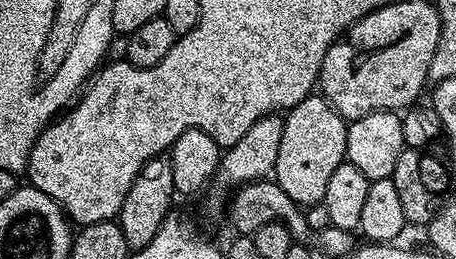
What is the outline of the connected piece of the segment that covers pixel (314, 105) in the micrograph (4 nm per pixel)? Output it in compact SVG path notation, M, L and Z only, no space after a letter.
M312 92L307 95L301 104L292 110L286 111L283 118L283 131L281 132L281 148L277 148L277 164L273 171L273 180L293 200L296 206L306 208L318 206L325 196L325 187L329 184L329 176L341 165L347 157L347 128L348 123L337 113L326 98Z

